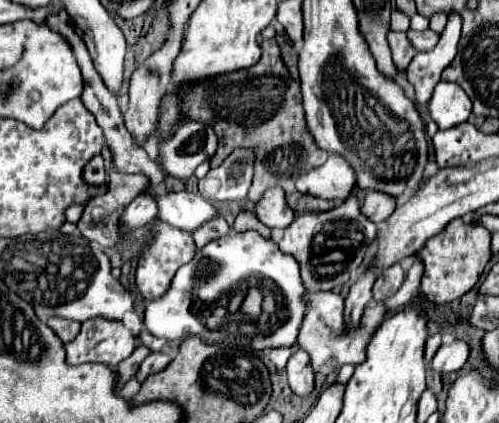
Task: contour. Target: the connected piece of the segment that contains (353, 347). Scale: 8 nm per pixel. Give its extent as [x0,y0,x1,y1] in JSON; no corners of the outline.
[298,292,386,376]

